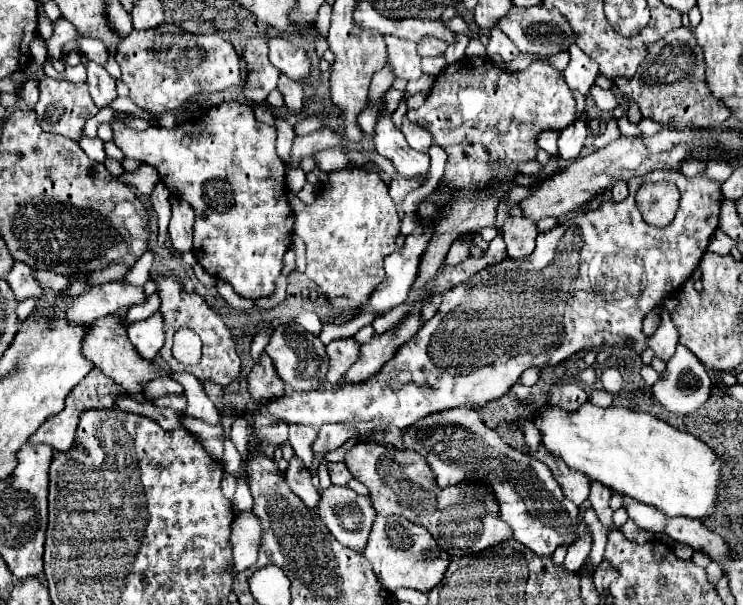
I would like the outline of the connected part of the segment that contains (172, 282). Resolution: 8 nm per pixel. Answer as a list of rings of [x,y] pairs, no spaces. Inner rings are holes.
[[[160,275],[160,277],[156,277],[156,283],[158,283],[156,293],[158,293],[158,297],[160,297],[160,307],[158,307],[158,311],[160,311],[162,317],[164,317],[164,329],[166,329],[164,353],[160,353],[160,355],[162,355],[162,359],[170,365],[170,371],[188,371],[188,373],[192,373],[200,383],[204,383],[204,381],[214,381],[214,383],[218,383],[218,385],[222,385],[222,387],[226,387],[228,383],[236,381],[238,375],[240,375],[240,357],[238,357],[238,353],[236,353],[232,335],[230,335],[228,327],[224,325],[224,321],[220,319],[220,315],[214,313],[214,311],[208,307],[208,303],[204,301],[204,297],[200,297],[198,293],[188,293],[188,291],[184,291],[184,289],[180,287],[180,283],[176,283],[176,279],[166,277],[166,275]],[[184,325],[190,327],[190,329],[194,329],[194,331],[200,335],[202,343],[204,343],[204,347],[202,347],[202,359],[200,359],[198,365],[182,365],[182,363],[178,363],[178,361],[174,359],[174,355],[172,355],[172,337],[174,337],[174,333],[176,333],[180,327],[184,327]]]

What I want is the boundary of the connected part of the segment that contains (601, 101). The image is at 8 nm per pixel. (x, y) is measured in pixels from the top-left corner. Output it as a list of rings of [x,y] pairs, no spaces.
[[[593,85],[590,89],[590,94],[594,96],[597,107],[602,111],[612,111],[619,106],[619,100],[611,90],[603,90]]]

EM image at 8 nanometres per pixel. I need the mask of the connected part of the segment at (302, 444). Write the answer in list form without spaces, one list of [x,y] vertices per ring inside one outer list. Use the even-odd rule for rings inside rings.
[[[290,425],[290,443],[296,451],[296,455],[302,459],[304,467],[310,471],[312,467],[312,459],[314,459],[314,451],[312,451],[312,443],[316,441],[318,431],[306,425]]]

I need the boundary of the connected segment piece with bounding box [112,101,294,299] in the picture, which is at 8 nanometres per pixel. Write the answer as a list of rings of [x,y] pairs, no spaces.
[[[232,101],[232,103],[218,103],[218,105],[212,105],[202,117],[196,117],[196,119],[188,119],[188,121],[182,121],[176,125],[176,129],[162,129],[162,127],[148,127],[146,131],[134,131],[134,129],[128,129],[126,125],[120,125],[120,123],[114,123],[114,141],[120,145],[120,149],[124,151],[124,155],[128,159],[136,159],[136,161],[142,161],[142,163],[148,163],[148,165],[154,165],[160,173],[160,179],[164,181],[164,185],[172,191],[172,195],[176,197],[182,197],[184,201],[188,201],[196,213],[196,221],[194,221],[194,255],[198,259],[198,263],[210,273],[214,275],[216,279],[222,279],[222,281],[228,281],[234,291],[240,295],[240,297],[246,297],[246,299],[260,299],[260,297],[268,297],[274,293],[274,281],[276,277],[280,275],[282,271],[282,255],[290,249],[290,237],[292,237],[292,225],[294,225],[294,213],[288,205],[288,187],[284,183],[284,171],[286,171],[286,165],[282,163],[282,159],[276,155],[276,129],[274,127],[268,127],[260,121],[256,121],[254,117],[254,111],[252,107],[244,105],[244,103],[238,103],[238,101]]]

